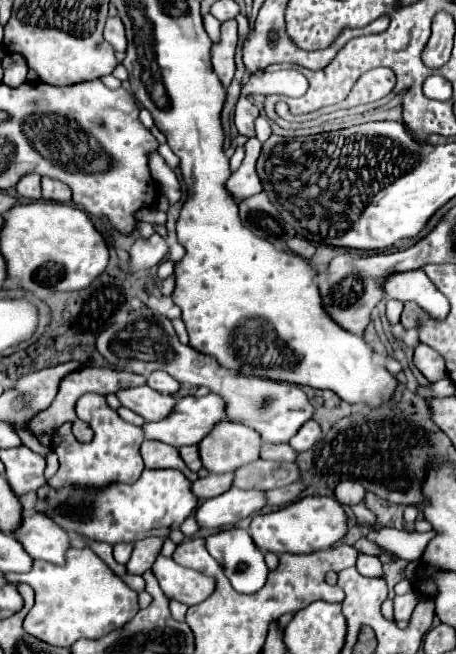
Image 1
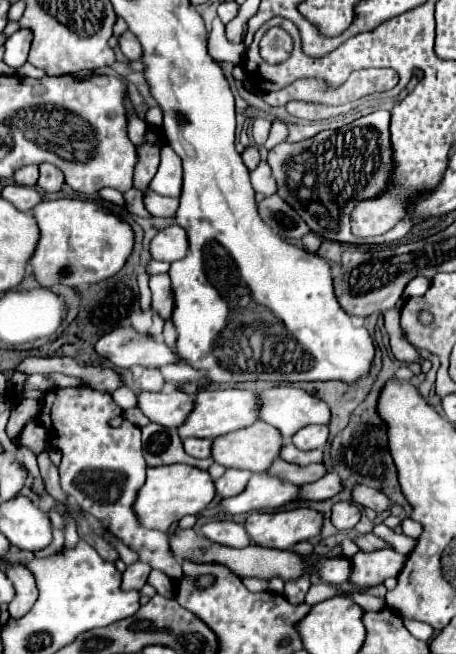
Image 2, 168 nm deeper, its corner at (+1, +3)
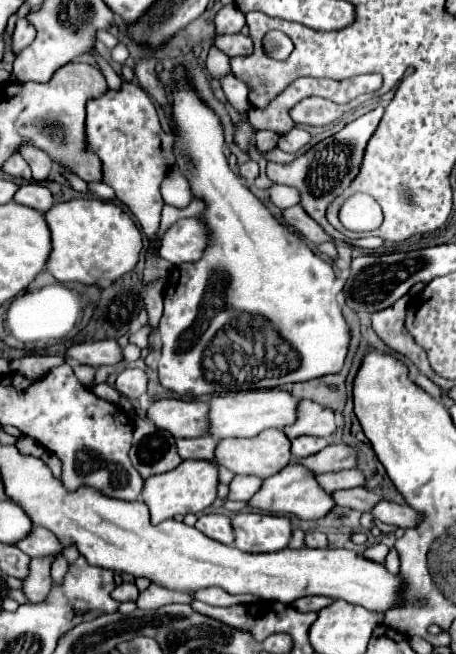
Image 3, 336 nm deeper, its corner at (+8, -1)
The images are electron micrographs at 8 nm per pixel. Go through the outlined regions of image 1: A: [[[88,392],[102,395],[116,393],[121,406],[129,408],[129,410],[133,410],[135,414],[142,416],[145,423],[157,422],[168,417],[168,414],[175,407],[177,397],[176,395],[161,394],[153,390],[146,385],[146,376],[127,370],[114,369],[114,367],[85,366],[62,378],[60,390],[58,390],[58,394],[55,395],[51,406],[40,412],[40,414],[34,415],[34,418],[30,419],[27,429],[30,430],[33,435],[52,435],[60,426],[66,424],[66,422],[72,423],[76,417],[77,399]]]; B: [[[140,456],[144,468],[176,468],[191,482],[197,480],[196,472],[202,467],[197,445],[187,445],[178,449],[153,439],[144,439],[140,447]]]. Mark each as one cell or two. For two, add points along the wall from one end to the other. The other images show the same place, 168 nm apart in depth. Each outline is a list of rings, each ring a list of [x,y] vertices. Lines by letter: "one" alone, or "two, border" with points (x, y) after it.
A: two, border (145, 385), (139, 384), (133, 387), (120, 388), (116, 393)
B: two, border (178, 449), (177, 451), (182, 461), (195, 472)

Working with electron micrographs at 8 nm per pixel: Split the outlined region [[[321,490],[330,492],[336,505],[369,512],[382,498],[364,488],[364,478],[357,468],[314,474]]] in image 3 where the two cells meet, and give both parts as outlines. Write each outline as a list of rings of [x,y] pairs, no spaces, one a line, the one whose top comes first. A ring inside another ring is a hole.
[[[357,468],[314,474],[321,490],[333,492],[337,489],[349,489],[364,486],[364,478]]]
[[[364,486],[349,489],[337,489],[330,492],[330,498],[336,505],[355,509],[359,512],[369,512],[382,498],[376,493],[366,491]]]

